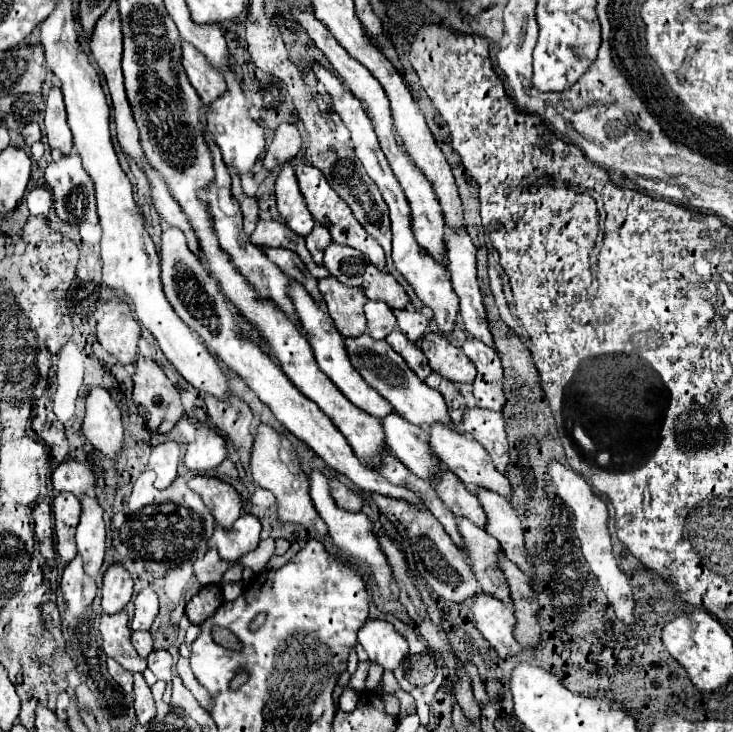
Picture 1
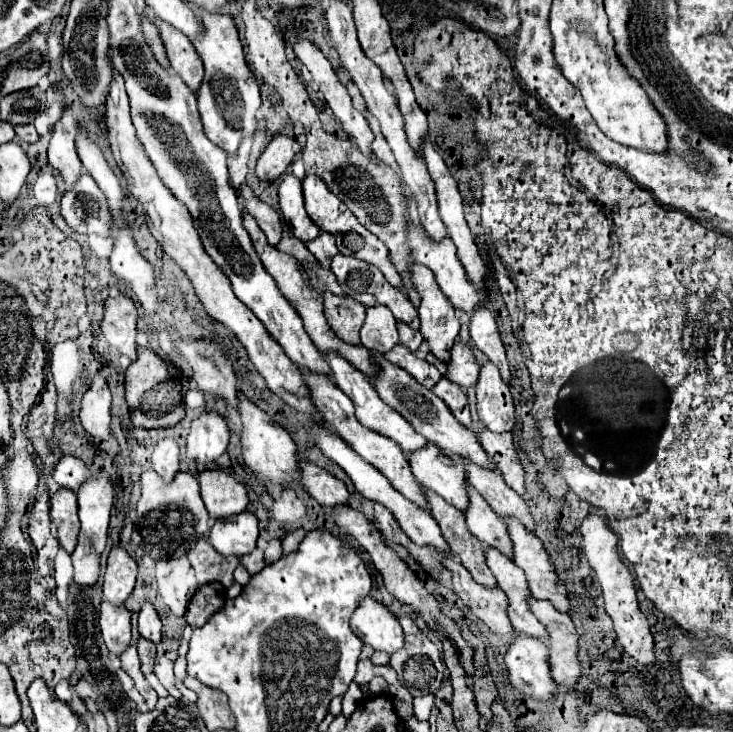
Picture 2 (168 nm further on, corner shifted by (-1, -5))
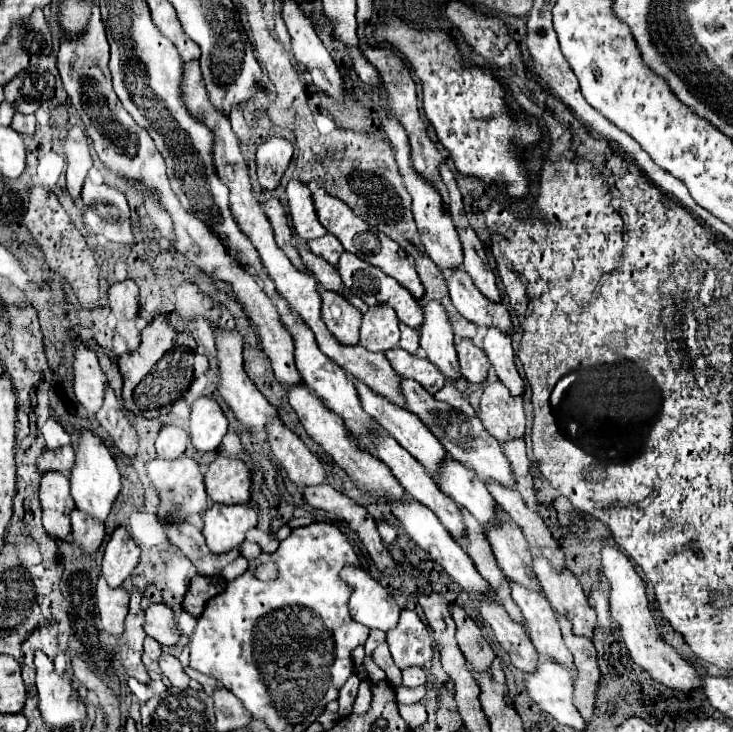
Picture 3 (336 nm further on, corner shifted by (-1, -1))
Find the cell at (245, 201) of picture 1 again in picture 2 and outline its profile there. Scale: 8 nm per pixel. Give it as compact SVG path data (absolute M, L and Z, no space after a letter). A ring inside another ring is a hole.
M242 183L238 187L238 195L242 197L244 201L244 207L246 207L246 213L256 219L258 227L264 231L264 235L268 237L268 243L270 245L276 245L278 239L282 237L282 221L280 221L280 215L266 203L262 203L254 193L252 189Z

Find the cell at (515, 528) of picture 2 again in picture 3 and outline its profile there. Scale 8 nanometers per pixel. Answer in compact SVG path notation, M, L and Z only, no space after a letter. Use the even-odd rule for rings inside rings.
M540 555L534 557L534 571L540 579L542 591L546 593L552 609L564 615L572 623L574 635L582 635L592 639L592 631L596 625L596 613L588 605L588 599L582 591L582 585L570 571L554 571L546 559Z

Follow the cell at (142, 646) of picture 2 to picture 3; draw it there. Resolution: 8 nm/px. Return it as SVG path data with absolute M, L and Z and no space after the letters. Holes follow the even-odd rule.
M146 639L144 641L144 653L142 653L142 661L146 665L148 671L154 671L158 669L158 657L160 657L160 651L162 651L162 645L154 639Z

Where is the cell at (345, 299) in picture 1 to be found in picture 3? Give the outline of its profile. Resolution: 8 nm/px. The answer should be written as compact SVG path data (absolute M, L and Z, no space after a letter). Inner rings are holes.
M322 291L320 297L322 297L322 319L328 331L342 345L356 345L362 319L360 311L334 291Z

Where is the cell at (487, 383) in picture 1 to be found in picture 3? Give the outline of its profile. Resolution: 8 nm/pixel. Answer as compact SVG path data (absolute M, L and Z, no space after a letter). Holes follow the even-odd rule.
M494 381L484 389L480 399L482 425L490 435L494 435L500 443L522 439L526 433L526 415L522 407L522 399L510 399L510 393L502 383Z

